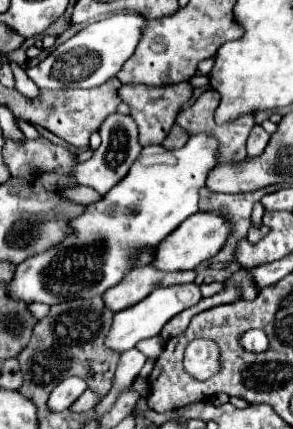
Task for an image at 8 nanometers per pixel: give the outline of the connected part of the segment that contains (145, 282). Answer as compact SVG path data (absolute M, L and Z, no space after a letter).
M140 266L136 270L130 270L126 278L114 286L114 290L106 290L102 296L106 306L110 310L120 312L124 308L134 306L136 302L144 300L152 290L160 286L170 286L170 284L184 284L184 282L194 282L196 272L194 270L180 270L180 272L160 272L154 266Z

